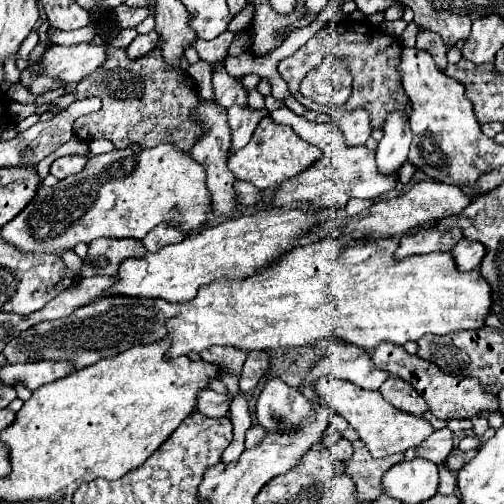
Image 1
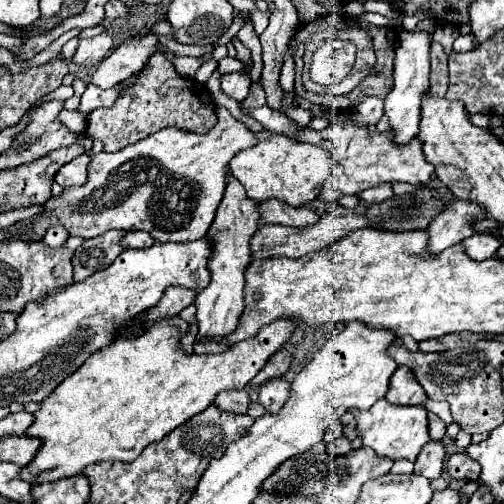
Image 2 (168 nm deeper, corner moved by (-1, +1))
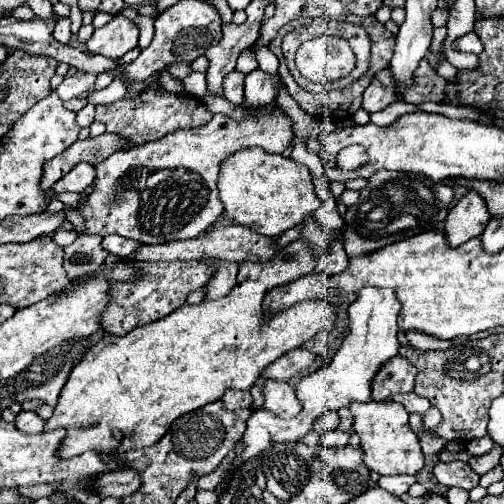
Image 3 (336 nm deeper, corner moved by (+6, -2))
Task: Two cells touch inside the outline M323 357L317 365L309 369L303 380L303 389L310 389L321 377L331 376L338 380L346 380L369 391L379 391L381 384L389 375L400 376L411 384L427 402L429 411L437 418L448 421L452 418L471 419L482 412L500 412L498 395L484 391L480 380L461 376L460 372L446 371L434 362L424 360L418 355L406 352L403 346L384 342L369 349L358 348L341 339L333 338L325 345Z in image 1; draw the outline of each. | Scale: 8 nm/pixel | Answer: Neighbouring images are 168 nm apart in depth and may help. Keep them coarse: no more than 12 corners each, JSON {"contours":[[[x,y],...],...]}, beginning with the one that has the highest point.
{"contours":[[[335,338],[306,374],[303,389],[321,377],[379,391],[389,373],[365,348]],[[384,342],[367,354],[443,421],[500,412],[480,380]]]}

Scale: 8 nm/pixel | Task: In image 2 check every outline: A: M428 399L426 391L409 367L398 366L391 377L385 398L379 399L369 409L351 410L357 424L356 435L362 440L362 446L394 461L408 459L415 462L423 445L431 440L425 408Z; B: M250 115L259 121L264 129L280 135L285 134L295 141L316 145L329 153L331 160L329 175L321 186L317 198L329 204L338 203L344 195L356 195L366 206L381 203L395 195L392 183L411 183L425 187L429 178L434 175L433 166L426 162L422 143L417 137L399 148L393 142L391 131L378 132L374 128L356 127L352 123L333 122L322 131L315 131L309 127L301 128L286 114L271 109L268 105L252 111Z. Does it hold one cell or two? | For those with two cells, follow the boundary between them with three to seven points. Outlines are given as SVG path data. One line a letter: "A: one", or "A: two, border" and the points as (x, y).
A: two, border (385, 399), (396, 404), (422, 404), (424, 406)
B: two, border (390, 184), (383, 182), (371, 187), (369, 186), (356, 195)

